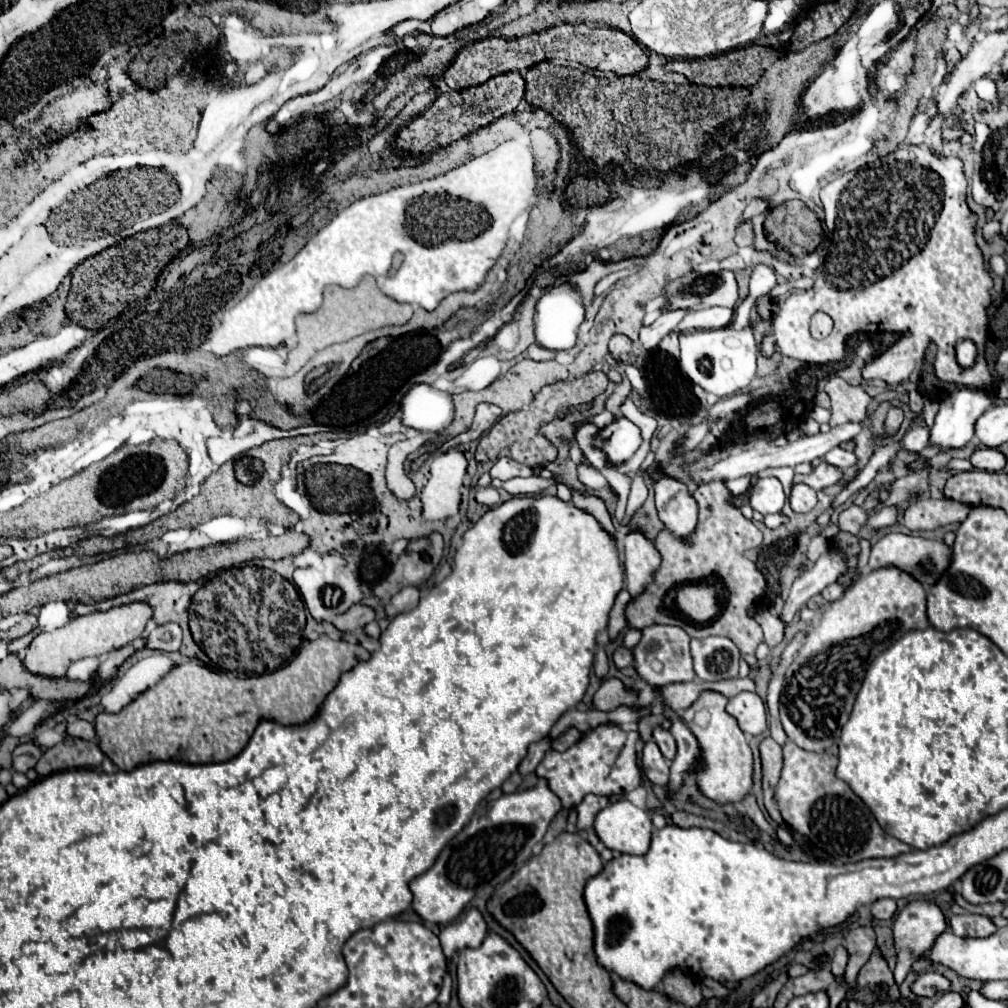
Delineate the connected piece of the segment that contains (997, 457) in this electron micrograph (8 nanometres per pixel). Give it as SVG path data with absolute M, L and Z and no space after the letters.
M979 448L971 454L969 462L973 464L973 468L979 470L989 470L989 472L999 472L1005 468L1005 456L993 448Z

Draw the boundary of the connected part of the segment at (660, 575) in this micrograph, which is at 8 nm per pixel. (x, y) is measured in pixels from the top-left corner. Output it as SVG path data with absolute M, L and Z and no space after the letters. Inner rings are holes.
M711 482L703 484L693 492L693 498L697 502L697 530L693 532L693 538L677 538L669 534L669 530L661 530L655 536L655 548L661 554L661 566L655 570L651 584L625 606L625 620L629 628L645 628L653 624L671 624L681 626L691 638L705 638L705 636L725 636L733 640L741 654L753 654L757 644L763 640L761 626L749 616L749 606L765 592L765 578L757 570L757 566L743 558L745 550L751 550L761 544L761 532L757 526L753 526L751 520L743 518L739 508L729 504L729 490L723 482ZM697 580L717 580L727 590L727 606L723 612L709 624L691 624L683 622L681 618L671 618L671 612L661 612L661 600L679 582L697 582Z

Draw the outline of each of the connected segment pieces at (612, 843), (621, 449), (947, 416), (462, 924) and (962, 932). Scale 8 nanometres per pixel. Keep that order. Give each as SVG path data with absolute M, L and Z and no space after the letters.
M617 800L595 818L595 832L601 842L621 854L647 854L651 842L651 818L629 800Z
M617 416L613 424L603 428L595 440L595 446L599 446L611 460L611 464L621 464L629 460L641 444L641 430L627 420L625 416Z
M961 388L941 402L935 424L929 428L929 444L943 450L961 450L973 438L975 420L991 408L991 396L985 390Z
M469 908L465 914L459 916L457 922L451 922L439 932L439 942L445 956L451 956L457 950L481 946L485 936L487 924L483 920L483 914L477 908Z
M953 914L949 918L949 926L951 926L953 934L957 934L961 938L967 938L967 936L985 938L997 930L995 924L987 916L979 916L979 914Z

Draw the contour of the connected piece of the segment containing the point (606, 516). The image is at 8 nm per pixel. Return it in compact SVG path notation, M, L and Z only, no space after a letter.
M571 491L572 502L577 508L585 510L587 514L593 514L593 518L597 518L597 522L601 522L601 526L605 526L605 532L611 534L617 540L615 534L615 526L611 522L611 514L607 512L605 504L599 498L593 498L593 495L584 495L579 491Z

